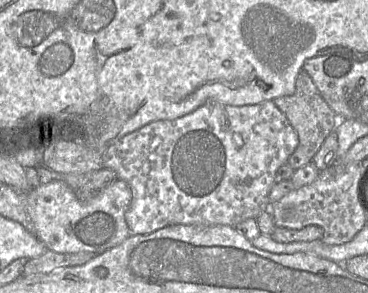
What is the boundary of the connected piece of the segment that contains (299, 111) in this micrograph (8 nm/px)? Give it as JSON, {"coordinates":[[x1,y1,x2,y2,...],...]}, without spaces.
{"coordinates":[[303,70,297,76,295,93,275,98,273,101,297,132,298,146,287,161,296,170,312,162,326,137,335,130,339,118,324,100,312,78]]}

